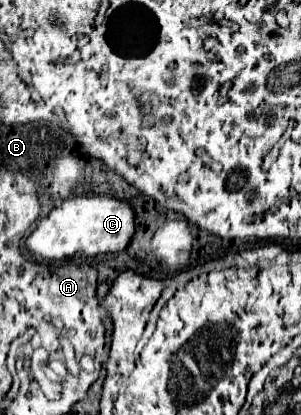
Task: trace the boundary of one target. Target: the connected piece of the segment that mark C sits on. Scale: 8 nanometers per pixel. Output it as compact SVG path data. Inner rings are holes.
M77 196L65 200L43 218L27 238L29 252L39 260L61 260L73 254L97 256L105 252L121 252L129 246L135 234L135 210L129 202L109 196Z

